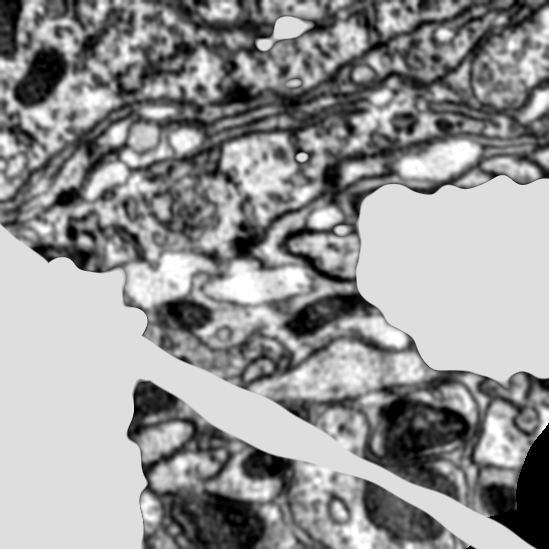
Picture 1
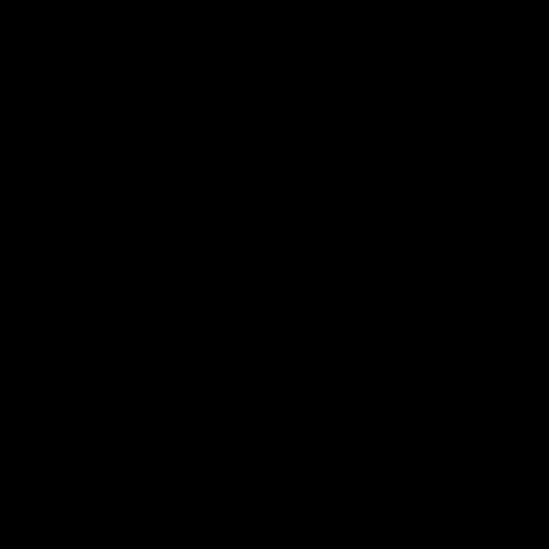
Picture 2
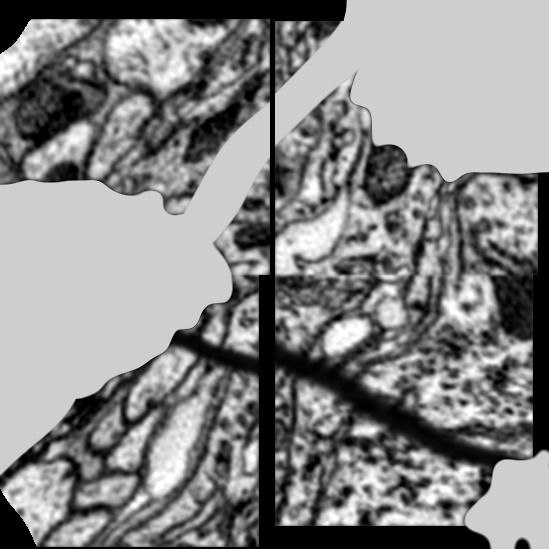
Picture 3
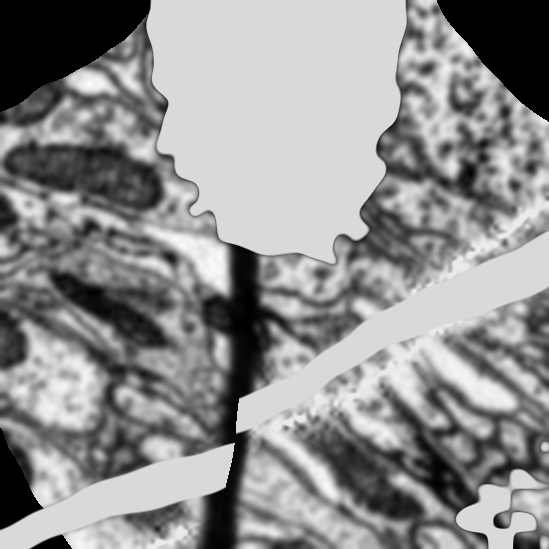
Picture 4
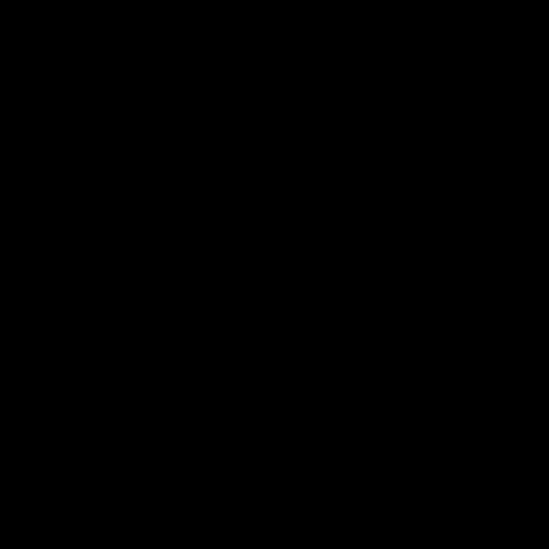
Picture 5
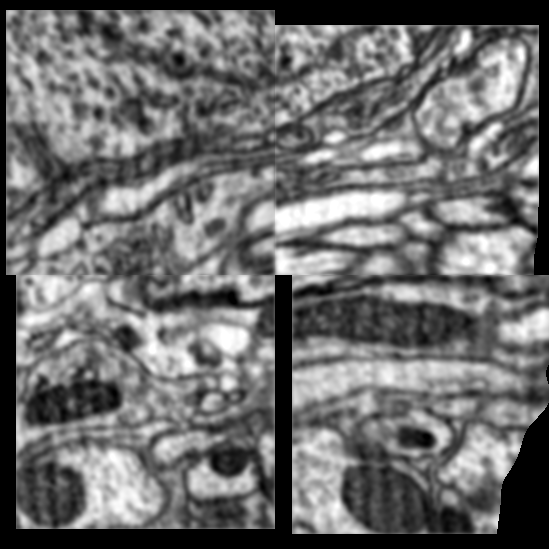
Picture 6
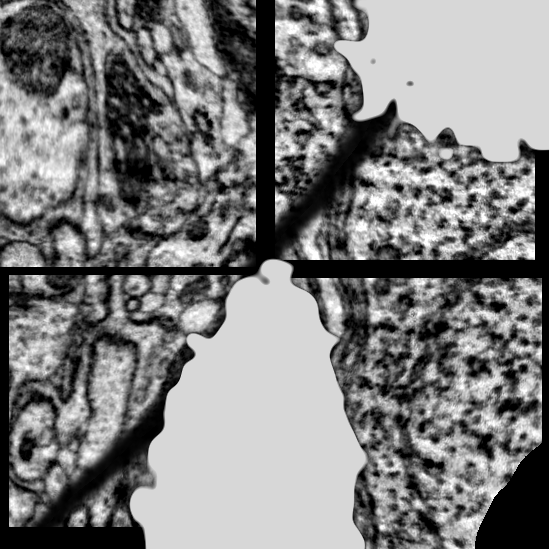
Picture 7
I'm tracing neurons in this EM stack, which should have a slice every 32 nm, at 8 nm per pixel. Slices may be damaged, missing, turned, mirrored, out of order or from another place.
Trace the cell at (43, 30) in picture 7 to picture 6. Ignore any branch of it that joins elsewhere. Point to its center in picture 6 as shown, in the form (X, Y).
(85, 485)

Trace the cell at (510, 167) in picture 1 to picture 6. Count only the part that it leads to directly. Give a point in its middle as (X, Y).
(419, 224)

